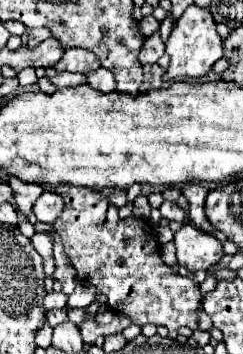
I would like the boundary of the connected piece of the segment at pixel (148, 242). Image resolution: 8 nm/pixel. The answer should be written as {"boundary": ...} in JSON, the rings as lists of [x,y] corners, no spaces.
{"boundary":[[[70,187],[70,193],[64,195],[64,211],[56,219],[54,229],[60,233],[62,243],[64,243],[64,253],[68,255],[72,267],[76,269],[78,279],[92,283],[98,293],[104,293],[108,297],[108,305],[130,317],[132,323],[136,325],[164,325],[168,329],[180,329],[182,325],[188,325],[190,329],[198,327],[198,315],[196,309],[200,307],[202,293],[200,285],[194,283],[188,277],[182,277],[180,273],[174,273],[170,265],[166,265],[160,257],[160,247],[158,241],[152,233],[147,232],[138,219],[118,219],[118,209],[100,197],[98,191],[94,189],[76,189]]]}

